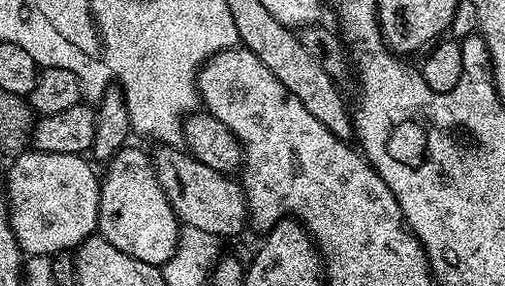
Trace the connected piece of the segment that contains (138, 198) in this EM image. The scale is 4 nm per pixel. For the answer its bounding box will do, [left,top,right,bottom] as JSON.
[96,144,182,267]

